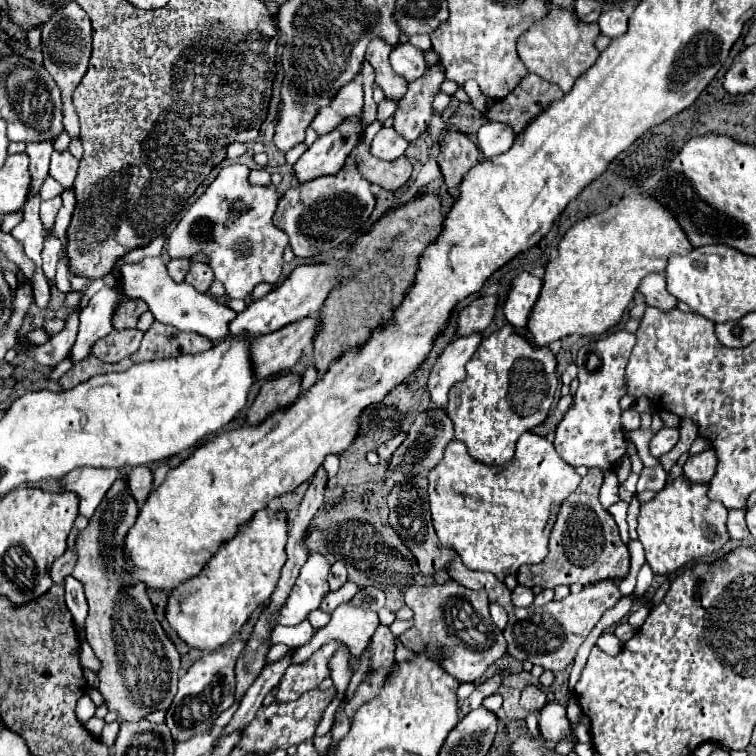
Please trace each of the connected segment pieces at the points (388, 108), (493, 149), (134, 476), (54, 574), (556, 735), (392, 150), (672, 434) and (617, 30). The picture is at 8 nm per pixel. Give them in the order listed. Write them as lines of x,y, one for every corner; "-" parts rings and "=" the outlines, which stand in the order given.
385,98
381,104
379,104
379,112
377,112
377,120
379,122
385,122
387,118
391,118
395,114
395,108
397,108
399,100
395,98
=
489,122
477,132
479,148
485,158
493,158
507,152
513,146
515,136
517,136
515,130
509,124
501,122
=
139,466
139,468
133,468
129,474
127,474
127,486
133,494
133,498
141,504
147,500
149,492
153,490
153,472
149,466
=
65,550
65,554
59,556
59,558
53,562
51,570
49,570
49,576
51,576
53,584
63,584
65,576
69,576
69,574
73,572
75,562
77,562
75,550
=
547,702
539,716
539,730
541,730
541,736
545,742
559,744
559,742
571,740
573,730
571,730
571,722
565,712
565,706
=
381,128
377,132
377,136
373,138
369,150
373,156
377,156
381,160
395,160
395,158
403,156
407,146
409,144
399,134
395,134
393,128
=
661,428
661,430
651,438
651,444
649,444
651,456
659,458
659,456
667,454
667,452
677,444
677,438
679,438
679,430
677,430
677,428
=
621,10
603,12
599,18
601,34
607,34
609,38
617,38
617,36
627,32
627,22
629,22
629,18

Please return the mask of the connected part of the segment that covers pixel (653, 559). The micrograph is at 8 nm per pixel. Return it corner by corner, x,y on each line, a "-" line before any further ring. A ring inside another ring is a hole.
681,476
657,492
651,502
641,504
637,534
651,570
669,576
695,562
711,560
729,542
727,508
709,500
707,484
695,484

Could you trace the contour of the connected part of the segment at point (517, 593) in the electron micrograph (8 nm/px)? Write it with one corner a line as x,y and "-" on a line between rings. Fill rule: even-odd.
517,586
515,590
513,590
513,594
511,594
511,598
513,598
513,604
515,606
521,606
521,608
525,608
525,606
531,606
533,604
533,592
527,588
527,586

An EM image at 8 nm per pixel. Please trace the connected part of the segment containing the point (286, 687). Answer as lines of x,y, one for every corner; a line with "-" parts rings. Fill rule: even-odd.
331,640
317,652
313,652
305,662
291,664
281,682
273,688
275,702
291,702
297,700
301,694
315,690
325,678
331,676
329,660
339,648
345,648
345,644
341,640

